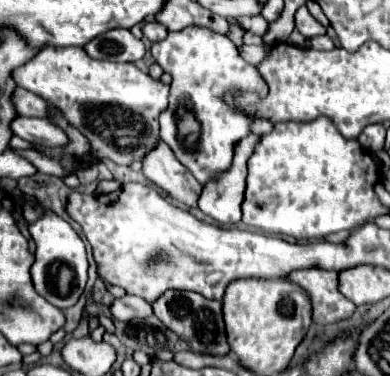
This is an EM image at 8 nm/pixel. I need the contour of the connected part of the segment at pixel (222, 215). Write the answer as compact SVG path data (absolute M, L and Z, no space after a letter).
M250 134L234 146L234 160L226 172L218 172L216 178L204 186L198 208L220 224L236 224L240 220L240 204L246 188L246 162L262 136Z

